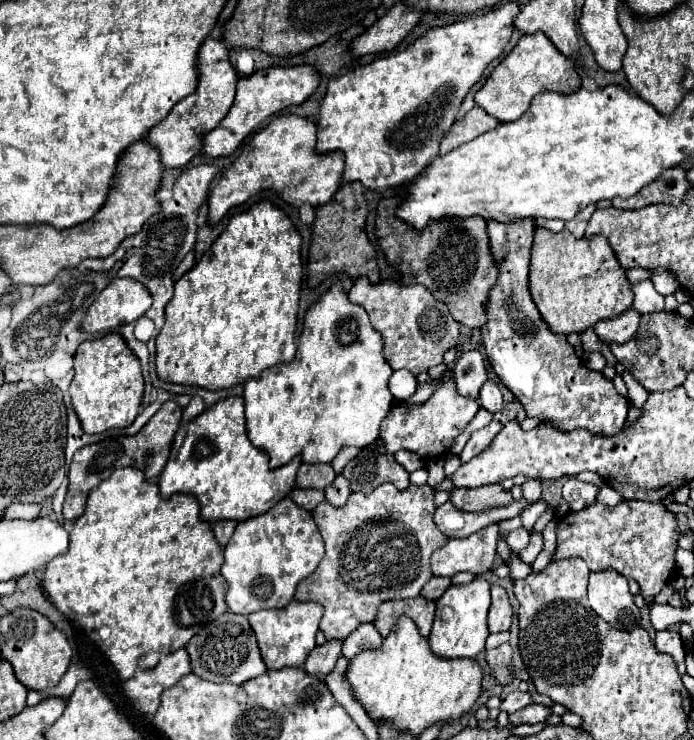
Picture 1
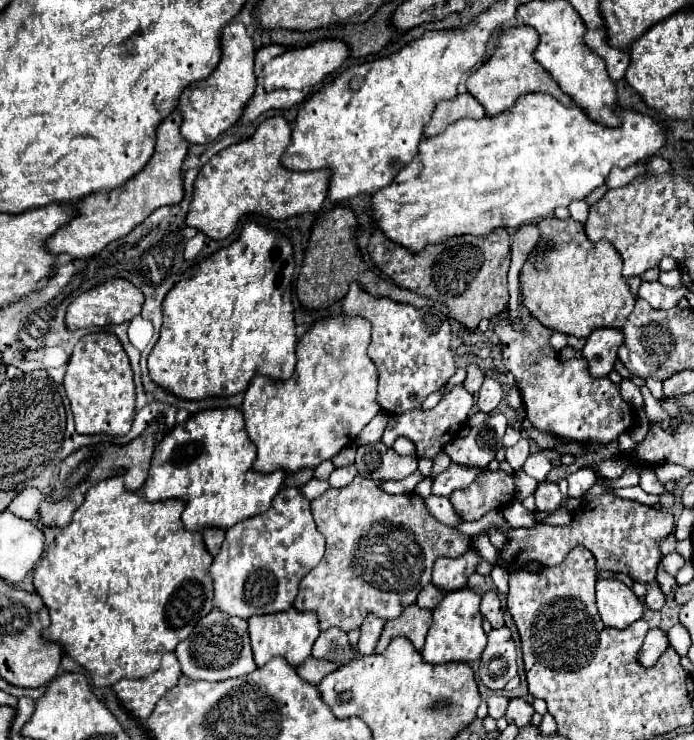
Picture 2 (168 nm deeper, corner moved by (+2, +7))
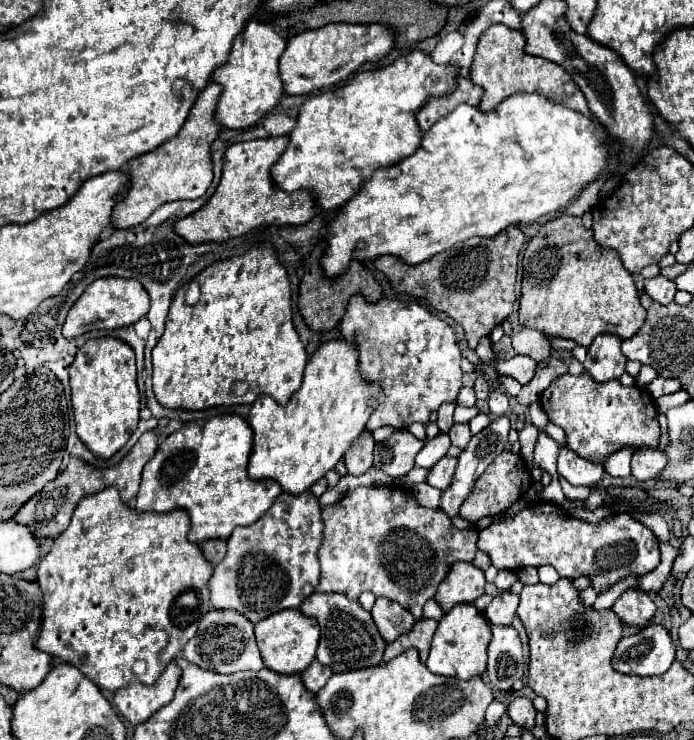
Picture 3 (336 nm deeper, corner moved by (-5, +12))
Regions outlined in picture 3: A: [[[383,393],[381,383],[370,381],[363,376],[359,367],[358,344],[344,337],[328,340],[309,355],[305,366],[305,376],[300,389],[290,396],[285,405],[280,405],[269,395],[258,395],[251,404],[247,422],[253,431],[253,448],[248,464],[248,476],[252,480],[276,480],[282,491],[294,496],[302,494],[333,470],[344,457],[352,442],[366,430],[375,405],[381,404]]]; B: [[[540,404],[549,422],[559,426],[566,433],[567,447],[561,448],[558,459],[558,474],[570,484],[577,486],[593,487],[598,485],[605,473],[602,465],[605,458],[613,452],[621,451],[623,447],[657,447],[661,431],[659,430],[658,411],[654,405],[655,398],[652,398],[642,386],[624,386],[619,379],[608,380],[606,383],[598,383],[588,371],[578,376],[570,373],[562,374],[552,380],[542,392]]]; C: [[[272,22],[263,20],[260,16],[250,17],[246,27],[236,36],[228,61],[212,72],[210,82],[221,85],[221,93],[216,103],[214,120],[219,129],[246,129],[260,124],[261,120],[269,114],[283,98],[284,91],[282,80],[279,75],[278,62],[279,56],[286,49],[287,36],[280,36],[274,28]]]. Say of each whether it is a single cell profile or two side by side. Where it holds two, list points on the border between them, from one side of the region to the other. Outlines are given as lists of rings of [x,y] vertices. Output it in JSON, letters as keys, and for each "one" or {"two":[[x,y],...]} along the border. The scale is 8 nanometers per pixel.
{"A":"one","B":{"two":[[567,447],[583,457],[601,464]]},"C":"one"}

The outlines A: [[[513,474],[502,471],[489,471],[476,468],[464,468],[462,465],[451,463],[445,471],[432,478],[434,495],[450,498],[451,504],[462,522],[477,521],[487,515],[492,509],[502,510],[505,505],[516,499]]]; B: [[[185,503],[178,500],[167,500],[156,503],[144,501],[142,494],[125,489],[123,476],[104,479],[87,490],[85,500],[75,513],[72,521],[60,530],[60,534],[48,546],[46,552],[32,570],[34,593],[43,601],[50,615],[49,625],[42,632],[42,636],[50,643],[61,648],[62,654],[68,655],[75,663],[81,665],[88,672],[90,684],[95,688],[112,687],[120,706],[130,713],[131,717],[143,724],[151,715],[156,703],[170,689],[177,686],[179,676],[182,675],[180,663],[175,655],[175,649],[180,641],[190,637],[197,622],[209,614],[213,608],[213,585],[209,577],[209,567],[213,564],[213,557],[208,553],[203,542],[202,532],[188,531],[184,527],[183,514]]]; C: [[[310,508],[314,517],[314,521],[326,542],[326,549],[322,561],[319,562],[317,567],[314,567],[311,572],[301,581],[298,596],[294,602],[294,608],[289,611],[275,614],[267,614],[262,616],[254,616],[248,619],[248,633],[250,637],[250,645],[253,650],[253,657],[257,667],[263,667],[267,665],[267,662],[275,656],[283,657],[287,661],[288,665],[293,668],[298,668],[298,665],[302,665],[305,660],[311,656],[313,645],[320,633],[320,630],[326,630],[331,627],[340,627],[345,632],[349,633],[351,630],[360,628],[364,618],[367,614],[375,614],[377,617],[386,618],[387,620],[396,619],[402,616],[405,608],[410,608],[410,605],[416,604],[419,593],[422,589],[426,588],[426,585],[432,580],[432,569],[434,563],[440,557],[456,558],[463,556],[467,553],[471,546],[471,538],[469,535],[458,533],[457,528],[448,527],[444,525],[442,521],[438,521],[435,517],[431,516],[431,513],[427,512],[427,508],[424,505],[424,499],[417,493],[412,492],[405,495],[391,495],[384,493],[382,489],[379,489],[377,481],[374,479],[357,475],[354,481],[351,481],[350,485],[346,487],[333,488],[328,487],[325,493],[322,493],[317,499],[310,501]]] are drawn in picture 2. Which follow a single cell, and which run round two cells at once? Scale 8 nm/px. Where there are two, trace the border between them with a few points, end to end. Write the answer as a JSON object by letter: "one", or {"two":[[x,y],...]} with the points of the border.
{"A":{"two":[[480,471],[471,482],[455,490],[450,497]]},"B":{"two":[[174,652],[169,651],[150,675],[142,678],[126,677],[111,686]]},"C":{"two":[[294,609],[311,611],[315,615],[315,621],[320,629]]}}

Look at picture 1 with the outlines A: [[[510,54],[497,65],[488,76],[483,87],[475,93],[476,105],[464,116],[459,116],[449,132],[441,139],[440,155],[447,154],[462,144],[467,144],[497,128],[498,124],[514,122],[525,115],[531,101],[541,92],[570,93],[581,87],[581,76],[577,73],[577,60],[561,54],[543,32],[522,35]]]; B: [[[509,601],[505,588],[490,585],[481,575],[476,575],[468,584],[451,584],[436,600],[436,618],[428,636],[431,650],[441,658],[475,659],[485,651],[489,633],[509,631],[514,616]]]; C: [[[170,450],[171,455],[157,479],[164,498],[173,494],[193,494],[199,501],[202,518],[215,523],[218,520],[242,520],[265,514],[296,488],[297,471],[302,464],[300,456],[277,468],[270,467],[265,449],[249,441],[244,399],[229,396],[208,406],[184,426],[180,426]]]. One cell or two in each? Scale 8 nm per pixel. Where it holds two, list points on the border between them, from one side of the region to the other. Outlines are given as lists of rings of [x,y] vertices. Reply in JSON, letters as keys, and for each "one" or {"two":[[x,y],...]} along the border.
{"A":{"two":[[476,105],[482,107],[490,115],[502,122]]},"B":{"two":[[490,585],[490,601],[487,611],[487,629],[489,632]]},"C":"one"}

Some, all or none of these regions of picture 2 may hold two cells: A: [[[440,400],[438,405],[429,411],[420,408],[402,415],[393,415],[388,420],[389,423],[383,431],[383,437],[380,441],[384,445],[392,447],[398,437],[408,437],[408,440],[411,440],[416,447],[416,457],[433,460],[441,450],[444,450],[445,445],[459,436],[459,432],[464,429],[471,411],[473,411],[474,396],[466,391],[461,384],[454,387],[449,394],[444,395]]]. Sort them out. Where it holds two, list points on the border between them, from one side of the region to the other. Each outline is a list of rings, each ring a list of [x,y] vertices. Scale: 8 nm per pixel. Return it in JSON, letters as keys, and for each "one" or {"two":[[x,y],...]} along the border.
{"A":"one"}

